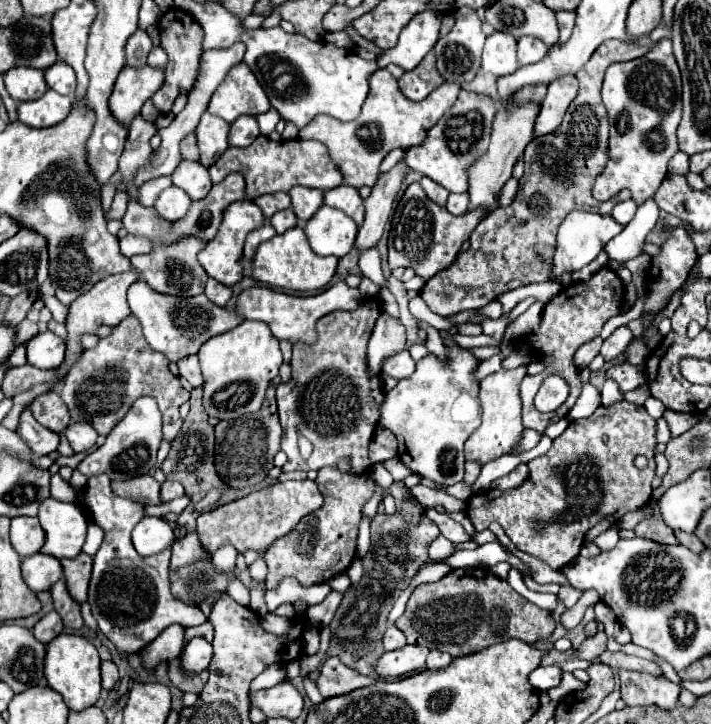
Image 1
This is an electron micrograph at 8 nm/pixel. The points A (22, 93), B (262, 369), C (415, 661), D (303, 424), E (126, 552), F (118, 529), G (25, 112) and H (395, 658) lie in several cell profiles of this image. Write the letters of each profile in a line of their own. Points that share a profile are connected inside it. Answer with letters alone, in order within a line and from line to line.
A
B
C H
D
E F
G

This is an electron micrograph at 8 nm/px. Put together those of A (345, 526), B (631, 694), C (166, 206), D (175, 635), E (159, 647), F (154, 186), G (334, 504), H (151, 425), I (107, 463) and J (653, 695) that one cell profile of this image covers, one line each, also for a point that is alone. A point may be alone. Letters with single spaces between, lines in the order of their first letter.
A G
B J
C
D E
F
H I

